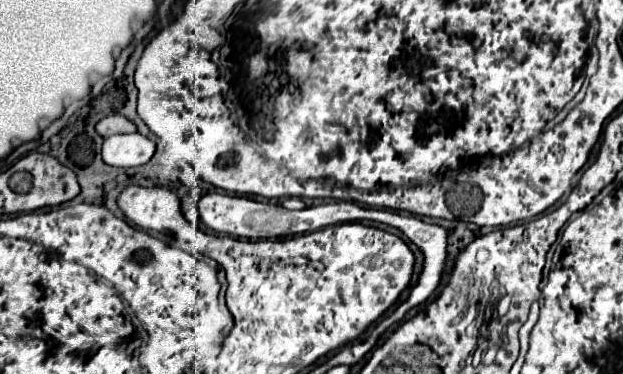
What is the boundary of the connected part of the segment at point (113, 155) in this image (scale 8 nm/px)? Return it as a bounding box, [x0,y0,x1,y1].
[103,132,157,168]

